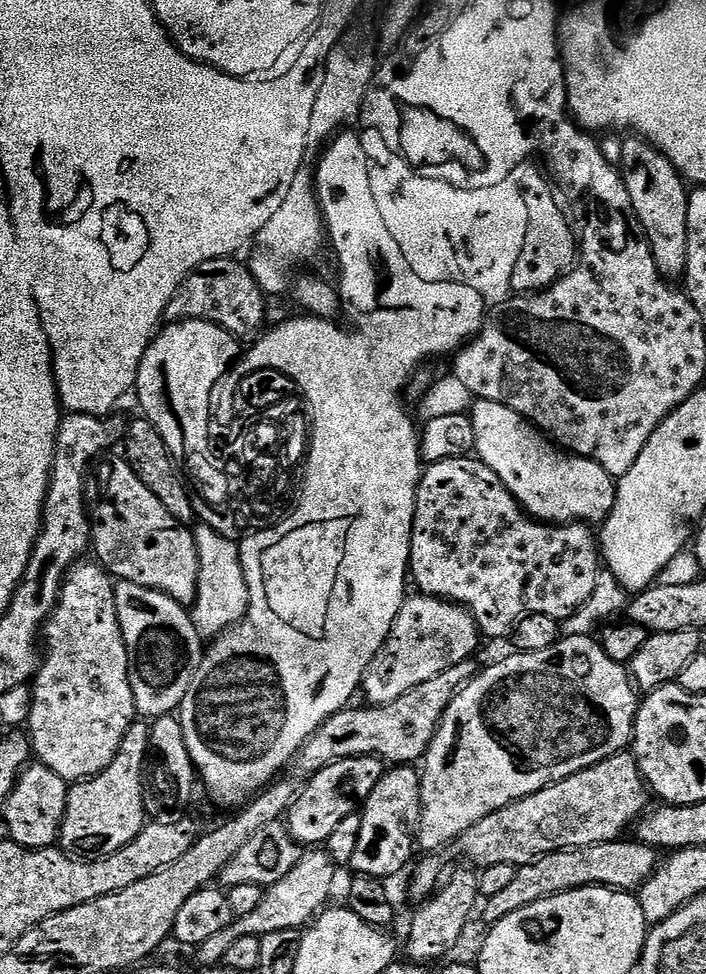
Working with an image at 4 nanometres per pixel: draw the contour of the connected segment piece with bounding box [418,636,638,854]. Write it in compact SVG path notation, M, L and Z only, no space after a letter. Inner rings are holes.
M564 636L546 650L513 651L511 655L489 668L481 667L456 693L426 750L419 769L418 825L418 844L425 848L425 853L439 853L439 848L451 840L459 841L470 826L502 810L502 806L616 756L632 743L637 689L629 669L610 659L592 636Z

